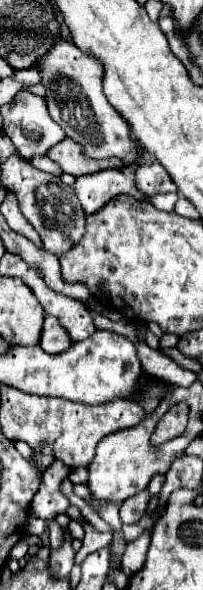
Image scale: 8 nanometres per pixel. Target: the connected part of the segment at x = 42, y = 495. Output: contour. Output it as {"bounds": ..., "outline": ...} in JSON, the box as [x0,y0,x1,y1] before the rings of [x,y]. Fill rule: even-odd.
{"bounds":[32,462,70,522],"outline":[[[56,462],[48,466],[48,470],[42,476],[40,490],[36,492],[36,498],[32,500],[32,512],[36,517],[52,522],[58,514],[62,514],[62,508],[68,508],[70,502],[68,498],[60,492],[60,482],[68,478],[70,468],[64,466],[62,462]]]}

